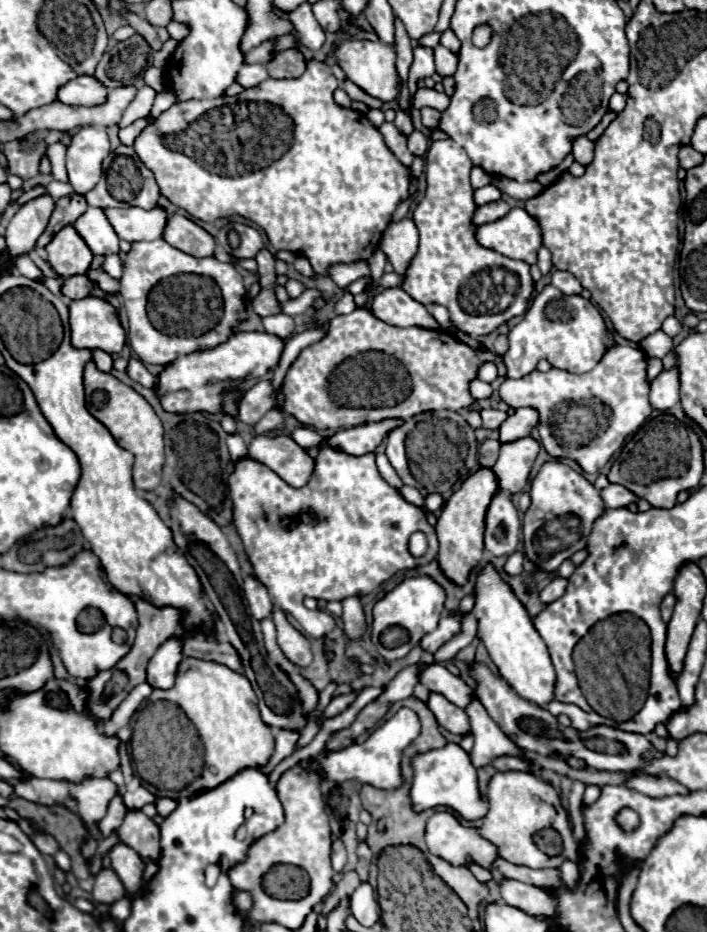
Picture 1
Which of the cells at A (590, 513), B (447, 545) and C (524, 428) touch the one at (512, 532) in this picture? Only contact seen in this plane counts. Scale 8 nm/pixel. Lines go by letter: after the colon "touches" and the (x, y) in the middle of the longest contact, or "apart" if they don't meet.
A: touches (521, 529)
B: touches (485, 523)
C: apart

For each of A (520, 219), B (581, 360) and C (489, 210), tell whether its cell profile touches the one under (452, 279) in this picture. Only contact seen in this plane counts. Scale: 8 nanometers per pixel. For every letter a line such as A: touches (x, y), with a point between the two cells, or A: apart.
A: touches (497, 251)
B: touches (527, 309)
C: touches (472, 216)

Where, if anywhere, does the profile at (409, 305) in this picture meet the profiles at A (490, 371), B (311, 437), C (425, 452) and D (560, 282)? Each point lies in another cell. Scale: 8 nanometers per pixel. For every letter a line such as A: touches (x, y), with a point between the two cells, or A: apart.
A: apart
B: apart
C: apart
D: apart

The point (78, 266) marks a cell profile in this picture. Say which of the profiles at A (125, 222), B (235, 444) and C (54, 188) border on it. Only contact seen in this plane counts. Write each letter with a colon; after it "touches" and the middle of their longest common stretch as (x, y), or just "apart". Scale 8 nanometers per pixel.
A: apart
B: apart
C: apart

